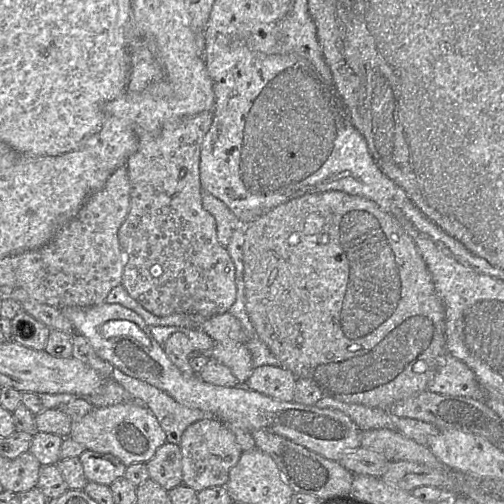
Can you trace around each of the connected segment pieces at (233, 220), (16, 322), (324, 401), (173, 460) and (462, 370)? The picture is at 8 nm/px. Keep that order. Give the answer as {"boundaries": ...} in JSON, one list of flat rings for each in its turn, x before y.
{"boundaries":[[[201,190,202,206,215,220,218,242,226,247,235,229,244,224,218,198,205,190]],[[23,309,10,320,11,341,33,350,45,350,50,328]],[[322,397,317,401,315,406,318,408,338,410,346,414,361,431,374,429,396,430,394,417,387,410,360,404,345,403,329,397]],[[165,442,146,462,149,478,166,491,182,484,182,453,180,446]],[[449,354,446,355,445,364,437,370,429,382,426,391,484,401,484,391,474,372]]]}

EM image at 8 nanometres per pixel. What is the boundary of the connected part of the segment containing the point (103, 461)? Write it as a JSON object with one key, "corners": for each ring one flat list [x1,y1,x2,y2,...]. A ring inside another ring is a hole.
{"corners":[[84,450,80,455,85,477,90,482,111,485,116,479,124,477,126,465,112,454]]}

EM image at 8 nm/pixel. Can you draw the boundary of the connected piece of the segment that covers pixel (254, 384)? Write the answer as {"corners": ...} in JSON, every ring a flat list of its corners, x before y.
{"corners":[[259,366,253,369,245,386,282,402,292,402,296,377,283,367]]}

